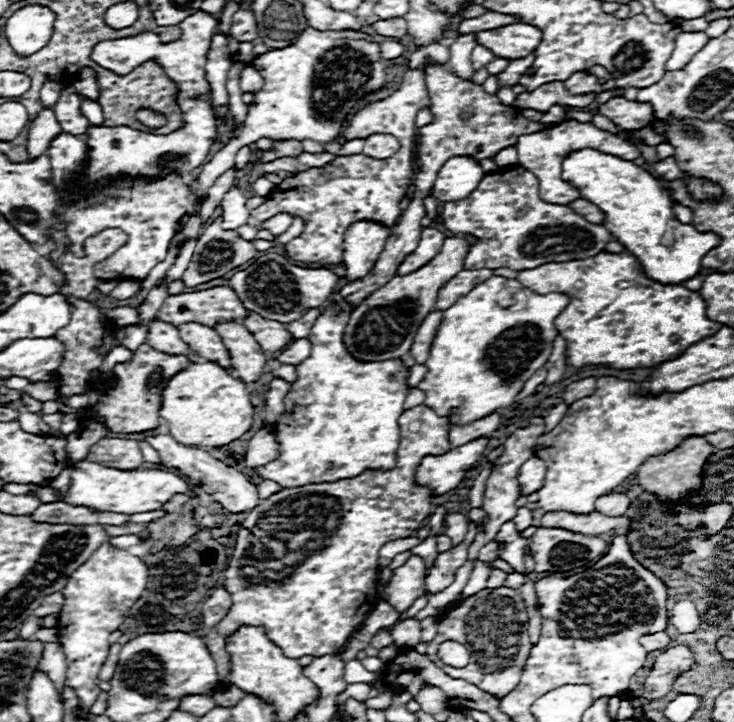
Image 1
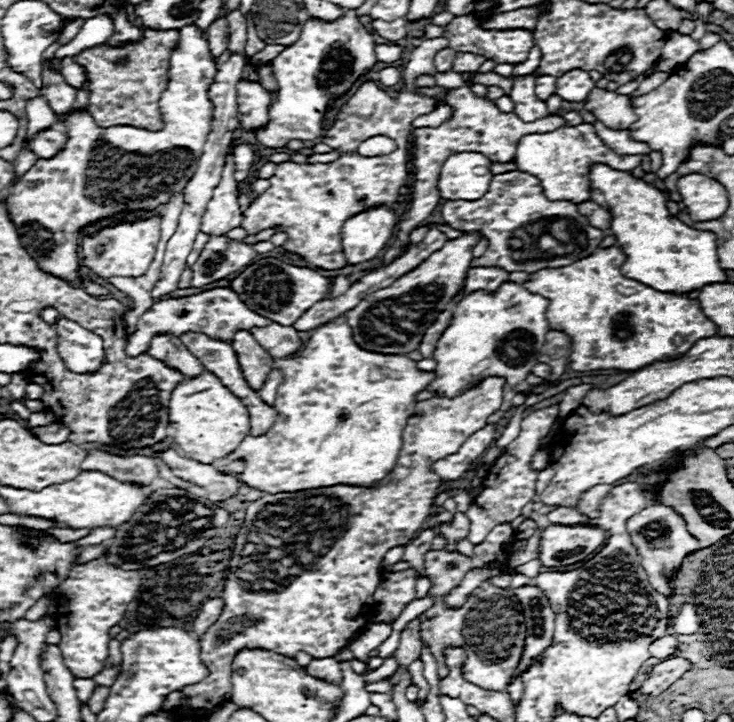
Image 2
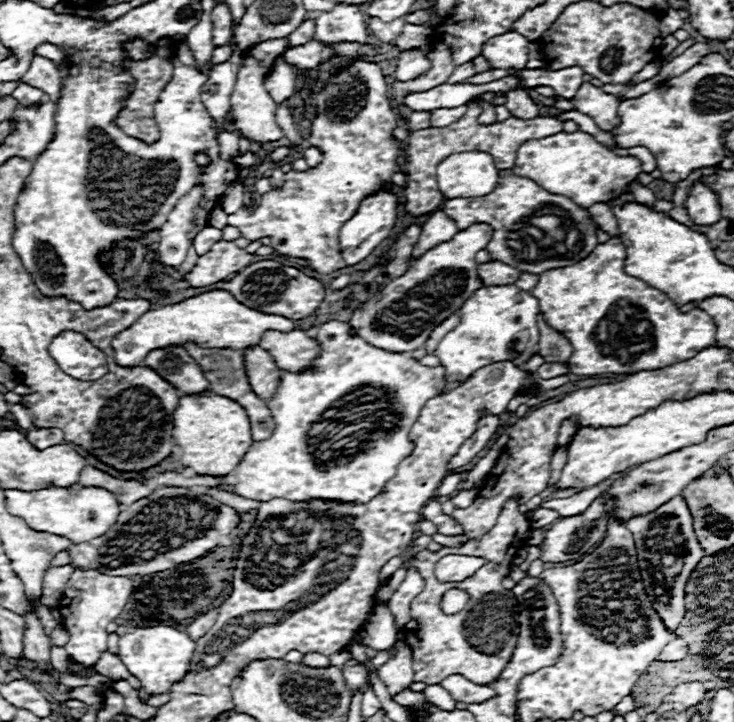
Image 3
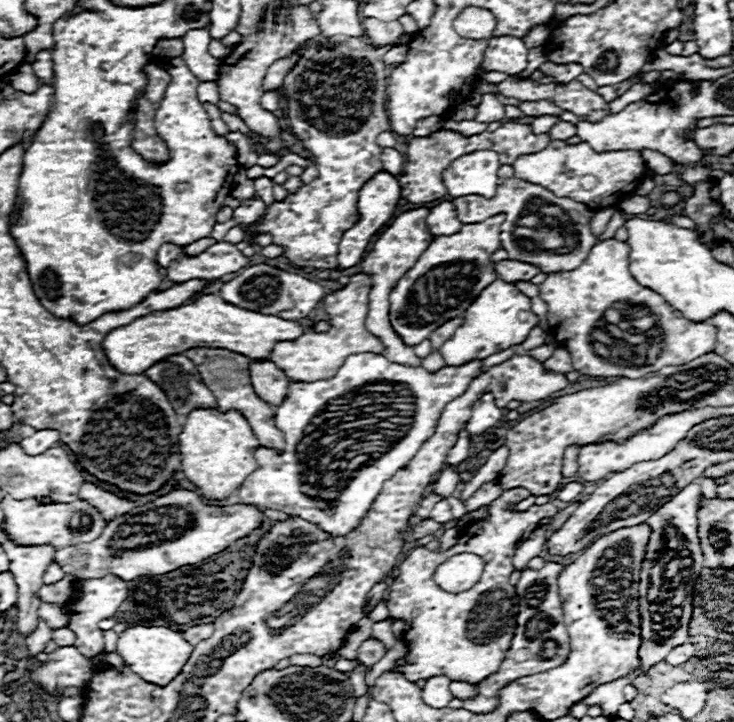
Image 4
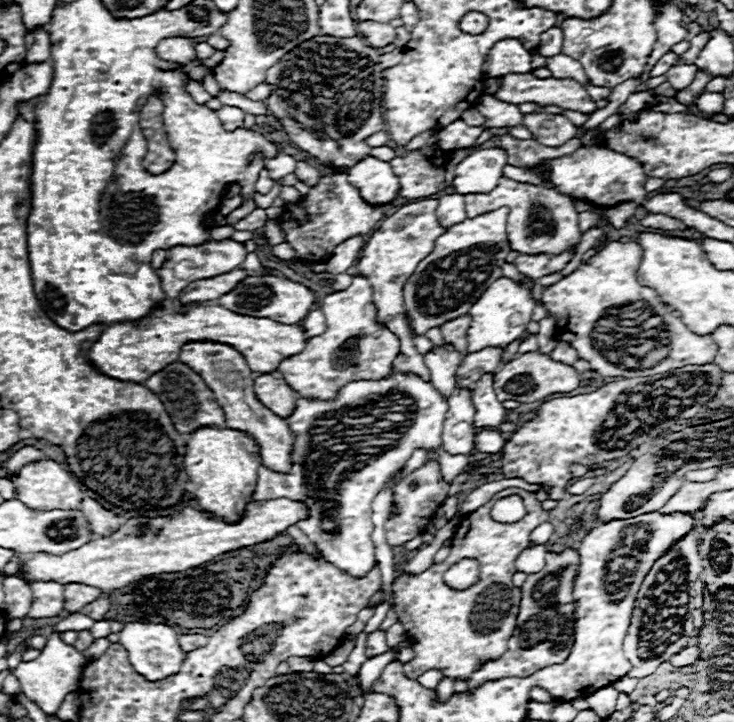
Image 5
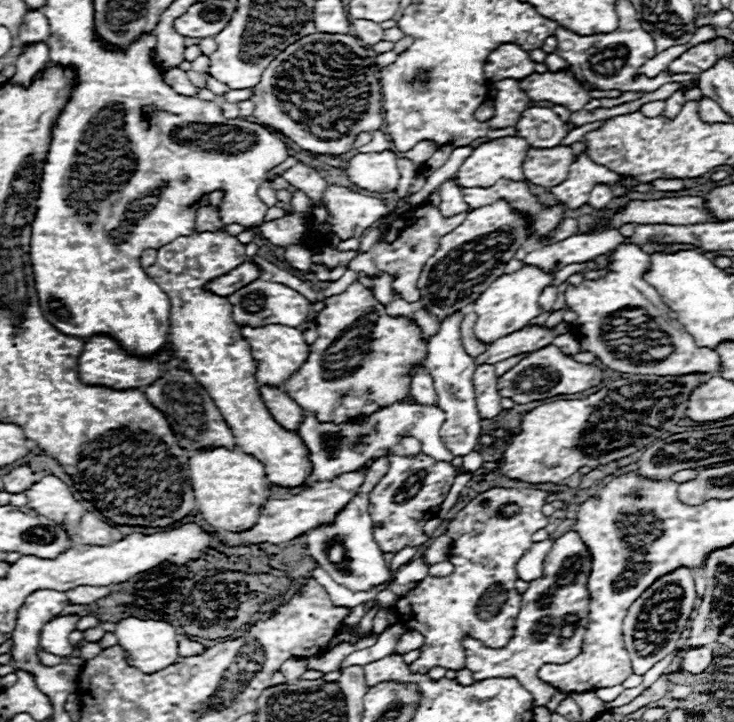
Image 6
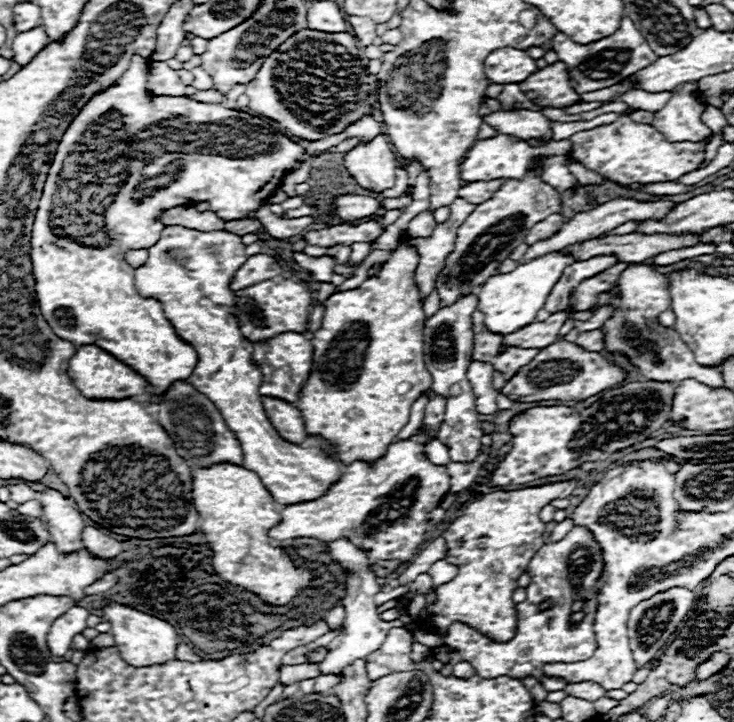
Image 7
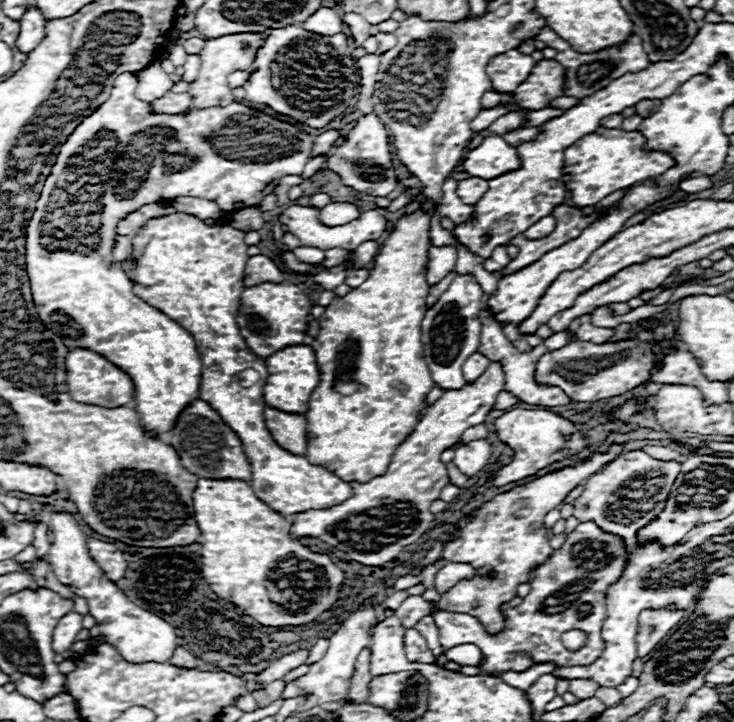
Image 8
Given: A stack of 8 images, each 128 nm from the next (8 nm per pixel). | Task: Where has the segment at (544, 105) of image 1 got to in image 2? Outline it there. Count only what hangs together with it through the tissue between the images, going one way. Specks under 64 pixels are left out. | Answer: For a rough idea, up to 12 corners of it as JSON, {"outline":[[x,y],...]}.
{"outline":[[542,74],[536,78],[536,96],[546,100],[556,92],[556,78]]}

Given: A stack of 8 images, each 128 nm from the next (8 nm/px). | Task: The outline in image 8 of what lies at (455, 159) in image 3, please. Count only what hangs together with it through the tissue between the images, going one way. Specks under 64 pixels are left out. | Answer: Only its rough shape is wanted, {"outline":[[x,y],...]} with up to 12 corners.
{"outline":[[486,136],[462,168],[492,180],[520,166],[516,148]]}

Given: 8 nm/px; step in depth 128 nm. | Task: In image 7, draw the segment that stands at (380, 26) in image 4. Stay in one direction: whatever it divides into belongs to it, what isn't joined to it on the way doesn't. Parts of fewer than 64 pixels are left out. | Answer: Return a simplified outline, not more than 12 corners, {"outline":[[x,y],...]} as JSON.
{"outline":[[346,16],[354,36],[366,48],[376,38],[376,24],[370,18]]}

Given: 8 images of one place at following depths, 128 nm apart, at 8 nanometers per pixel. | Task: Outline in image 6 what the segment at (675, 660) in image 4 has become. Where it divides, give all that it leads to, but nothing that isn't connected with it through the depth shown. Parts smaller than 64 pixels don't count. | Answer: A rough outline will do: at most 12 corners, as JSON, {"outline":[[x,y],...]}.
{"outline":[[714,646],[686,652],[682,666],[690,674],[702,674],[714,660]]}

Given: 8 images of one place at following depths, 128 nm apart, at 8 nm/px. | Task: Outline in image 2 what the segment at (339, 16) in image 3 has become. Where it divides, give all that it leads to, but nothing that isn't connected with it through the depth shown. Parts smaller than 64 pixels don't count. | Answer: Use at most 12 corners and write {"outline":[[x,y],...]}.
{"outline":[[356,10],[306,22],[270,60],[258,142],[320,138],[328,102],[376,62]]}

